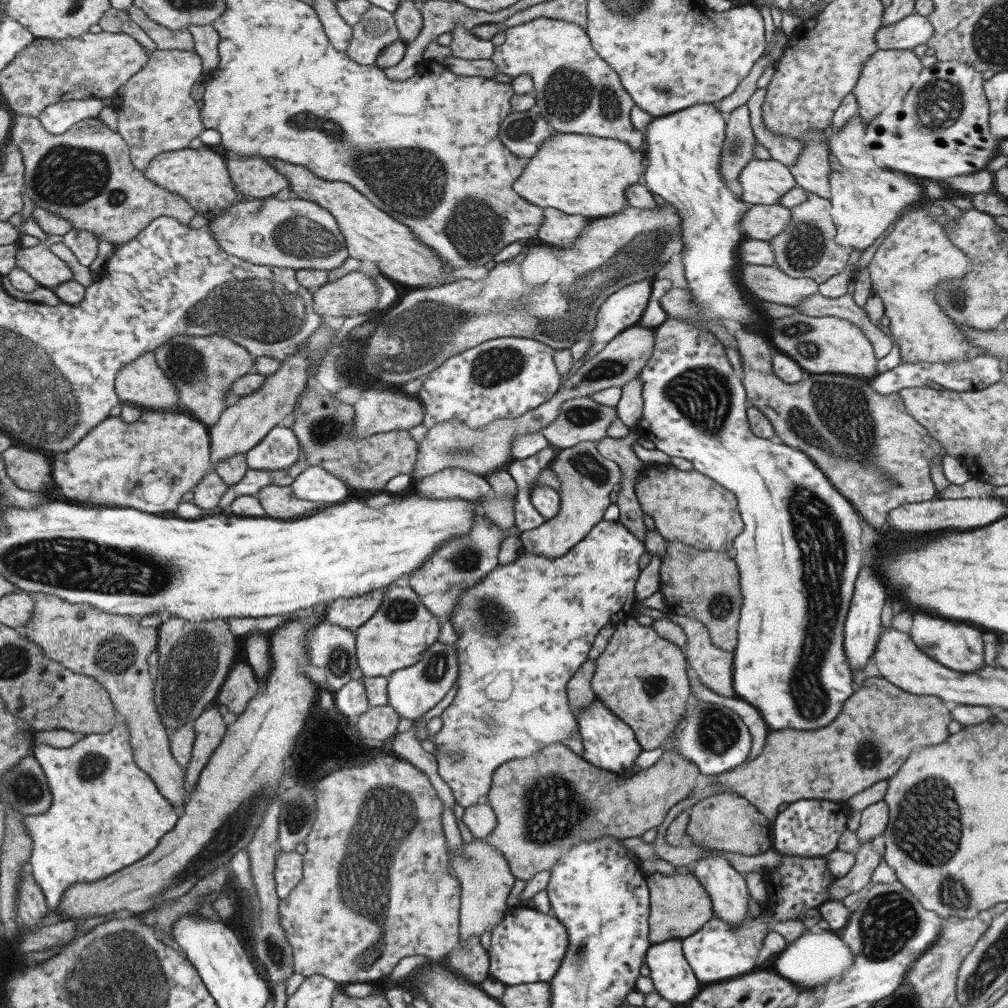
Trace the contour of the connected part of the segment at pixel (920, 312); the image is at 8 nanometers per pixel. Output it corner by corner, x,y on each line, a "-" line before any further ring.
926,200
909,205
895,221
893,230
877,246
867,267
871,293
881,299
901,363
949,362
987,355
966,340
965,326
951,320
935,304
931,290
947,279
962,277
970,264
967,257
947,238
934,217
926,215
928,207

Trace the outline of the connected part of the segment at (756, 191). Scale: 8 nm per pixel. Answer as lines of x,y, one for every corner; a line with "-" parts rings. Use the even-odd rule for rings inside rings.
773,159
750,160
736,178
741,186
741,200
748,205
772,205
796,186
790,170

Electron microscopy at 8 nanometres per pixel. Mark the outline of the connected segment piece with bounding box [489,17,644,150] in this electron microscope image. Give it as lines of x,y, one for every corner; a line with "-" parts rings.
540,17
517,26
506,28
503,31
505,35
504,43
493,47
493,52
489,59
495,64
499,74
506,74
512,79
515,78
515,76
519,76
519,74
529,75
529,78
531,78
531,82
533,83
532,93
535,99
535,109
552,130
555,130
557,133
584,134
591,135
592,137
619,139
621,142
627,144
627,146
631,146
631,150
638,150
643,147
644,133
637,130
630,121
630,110
634,105
632,98
629,97
627,92
622,88
620,78
615,74
615,71
611,70
611,67
593,50
589,38
587,38
587,35
581,27
561,19

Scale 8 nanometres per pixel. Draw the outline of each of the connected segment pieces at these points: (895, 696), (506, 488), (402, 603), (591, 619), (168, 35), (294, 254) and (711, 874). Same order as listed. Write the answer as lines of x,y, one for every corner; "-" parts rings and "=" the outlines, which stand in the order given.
881,676
867,677
862,684
851,693
851,696
847,698
847,702
843,704
843,708
841,708
841,712
837,714
837,718
835,718
831,724
827,724
823,730
787,729
771,732
771,734
767,734
767,738
764,738
762,751
755,759
752,759
747,763
743,762
739,766
736,766
727,772
719,773
716,776
701,778
699,784
708,785
716,782
718,785
723,786
723,788
729,788
733,793
748,800
761,814
765,815
771,821
773,821
778,813
777,809
779,808
779,804
785,804
785,802
790,803
801,799
825,799
845,802
848,798
861,792
864,788
870,787
872,784
883,779
888,779
894,775
895,771
903,764
903,762
905,762
908,754
915,747
936,745
943,742
945,738
949,736
949,733
947,732
947,724
949,724
951,716
943,703
944,702
936,696
909,694
908,692
897,688
897,686
892,685
888,680
885,680
=
505,469
495,470
487,474
485,479
490,484
491,496
481,504
482,512
502,530
505,538
508,536
506,530
514,525
513,504
517,494
515,481
=
404,583
389,586
379,608
353,632
357,666
365,676
387,677
395,670
415,664
422,652
436,642
439,622
409,586
=
601,520
579,541
574,544
565,554
557,558
544,557
535,553
528,553
521,550
518,557
505,564
505,566
496,565
487,576
483,577
478,583
465,589
456,600
456,605
450,610
449,622
456,632
457,640
453,643
457,653
457,678
456,690
451,704
443,710
439,716
442,720
442,727
436,732
430,741
434,743
434,757
436,758
436,771
441,780
451,789
454,800
461,807
465,808
475,803
485,800
488,793
493,771
504,762
515,758
525,758
535,754
545,746
562,743
566,738
578,736
575,714
567,706
567,694
565,693
565,684
573,676
573,673
579,668
579,665
587,660
587,652
597,632
607,623
616,624
625,621
634,612
637,600
634,597
634,584
639,577
638,560
641,554
645,553
643,544
640,544
634,534
631,534
621,522
=
132,4
127,8
126,13
130,20
135,22
145,34
156,44
157,49
161,50
180,50
191,51
193,50
192,36
188,30
168,30
159,24
147,19
139,8
=
274,197
241,200
209,220
208,228
223,252
251,264
293,271
330,271
348,257
346,242
331,213
299,197
283,201
=
706,848
707,855
695,862
691,869
695,878
701,883
711,901
711,908
715,918
719,922
725,922
725,926
737,928
747,918
748,892
743,875
736,871
723,855
711,854
711,849

